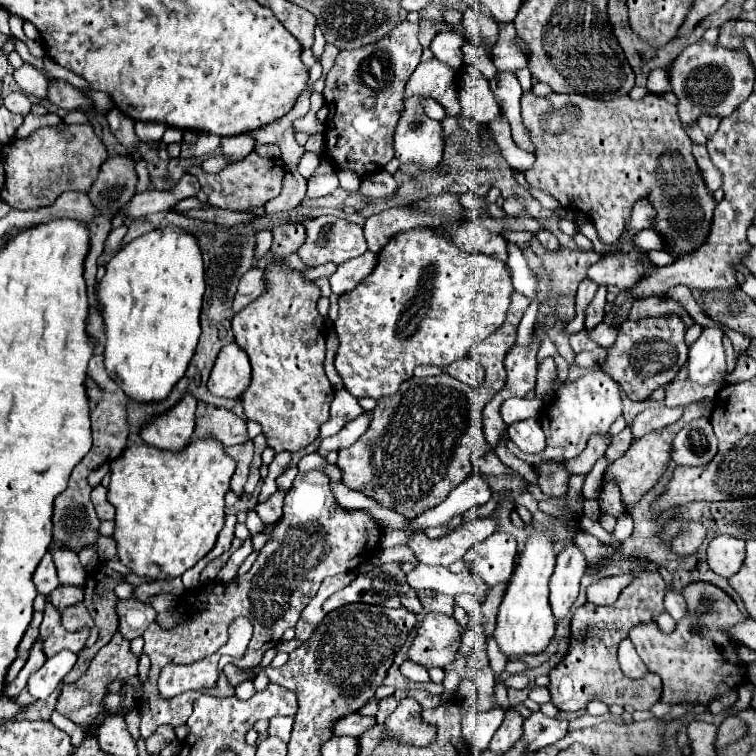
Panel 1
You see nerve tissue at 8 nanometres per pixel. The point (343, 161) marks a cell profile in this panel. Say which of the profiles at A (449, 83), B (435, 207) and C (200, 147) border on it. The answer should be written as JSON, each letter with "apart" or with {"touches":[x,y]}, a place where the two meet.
{"A":{"touches":[409,78]},"B":"apart","C":"apart"}

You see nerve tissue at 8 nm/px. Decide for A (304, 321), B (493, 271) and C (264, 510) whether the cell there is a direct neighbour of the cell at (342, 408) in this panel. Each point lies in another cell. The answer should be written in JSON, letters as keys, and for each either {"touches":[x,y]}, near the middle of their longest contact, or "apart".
{"A":{"touches":[329,413]},"B":{"touches":[350,393]},"C":"apart"}

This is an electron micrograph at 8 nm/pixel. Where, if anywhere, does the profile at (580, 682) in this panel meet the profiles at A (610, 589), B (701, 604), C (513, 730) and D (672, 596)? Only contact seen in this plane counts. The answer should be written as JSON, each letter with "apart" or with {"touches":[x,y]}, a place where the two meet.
{"A":{"touches":[618,595]},"B":{"touches":[661,682]},"C":"apart","D":{"touches":[663,598]}}

